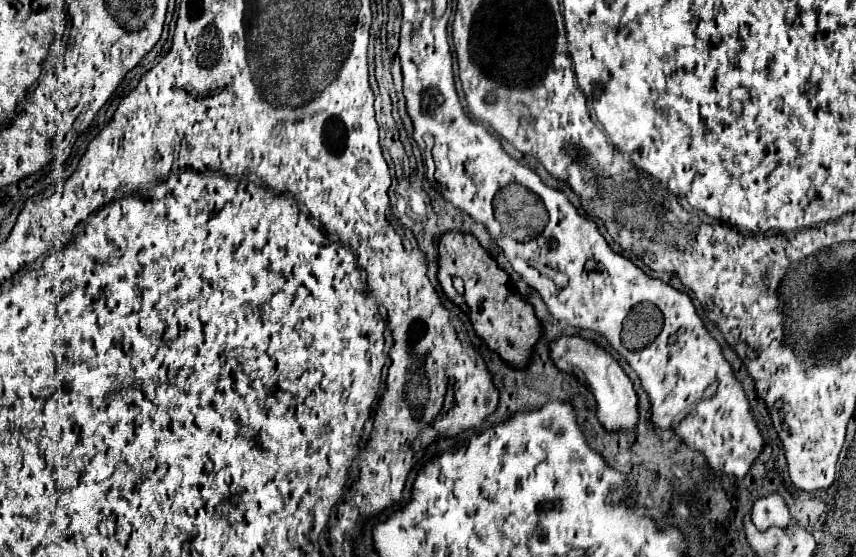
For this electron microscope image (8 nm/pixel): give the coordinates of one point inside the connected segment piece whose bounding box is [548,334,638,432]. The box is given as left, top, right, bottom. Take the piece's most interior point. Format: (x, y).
(617, 402)

